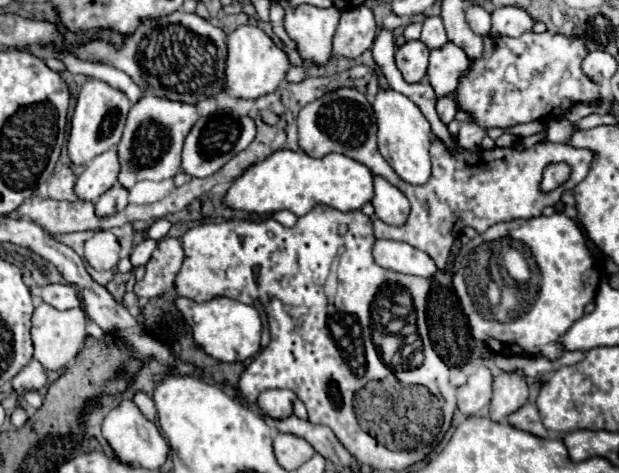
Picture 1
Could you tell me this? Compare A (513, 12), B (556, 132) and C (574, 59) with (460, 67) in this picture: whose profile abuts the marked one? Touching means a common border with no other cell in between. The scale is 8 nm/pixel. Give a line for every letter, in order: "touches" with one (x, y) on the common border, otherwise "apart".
A: apart
B: apart
C: touches (460, 77)

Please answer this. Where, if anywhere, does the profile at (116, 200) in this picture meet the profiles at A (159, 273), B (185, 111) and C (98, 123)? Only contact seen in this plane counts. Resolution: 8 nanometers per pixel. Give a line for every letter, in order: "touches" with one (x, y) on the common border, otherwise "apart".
A: apart
B: touches (122, 186)
C: apart

